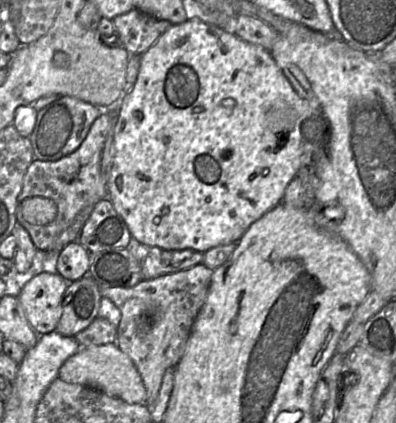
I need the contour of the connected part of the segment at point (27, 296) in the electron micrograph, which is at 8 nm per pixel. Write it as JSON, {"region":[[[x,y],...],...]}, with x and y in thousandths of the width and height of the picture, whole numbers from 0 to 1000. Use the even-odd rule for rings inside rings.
{"region":[[[134,634],[114,636],[48,676],[48,714],[78,773],[98,790],[141,778],[172,667]]]}

